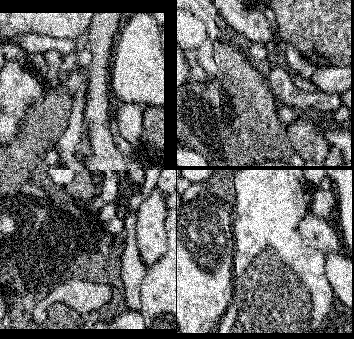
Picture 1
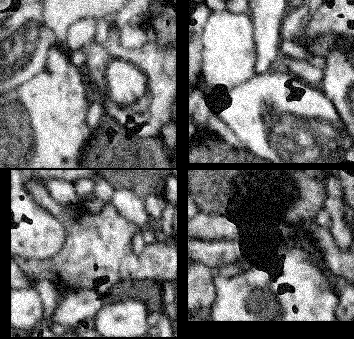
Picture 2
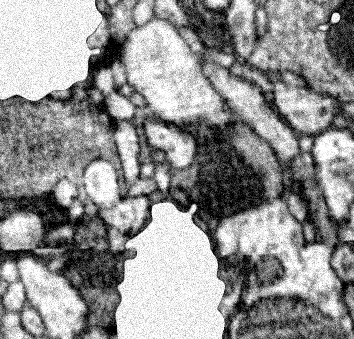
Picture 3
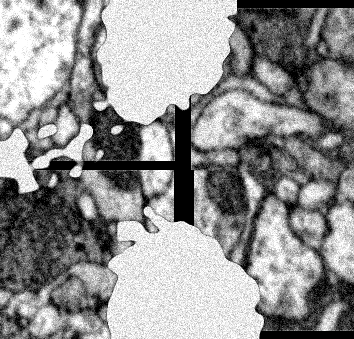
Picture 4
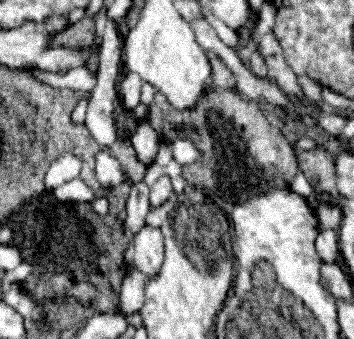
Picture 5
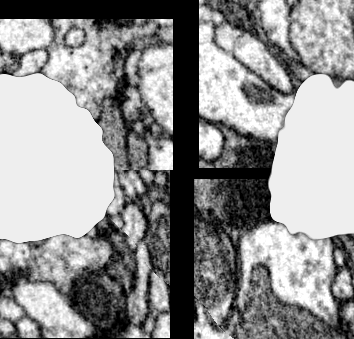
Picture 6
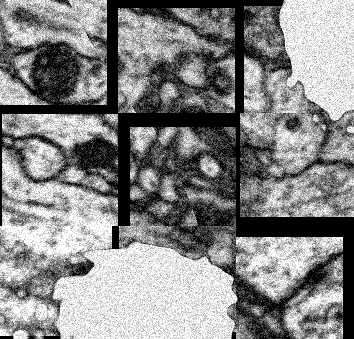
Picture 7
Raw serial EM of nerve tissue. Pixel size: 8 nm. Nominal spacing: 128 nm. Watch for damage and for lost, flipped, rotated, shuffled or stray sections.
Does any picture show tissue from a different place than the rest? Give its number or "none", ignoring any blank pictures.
7

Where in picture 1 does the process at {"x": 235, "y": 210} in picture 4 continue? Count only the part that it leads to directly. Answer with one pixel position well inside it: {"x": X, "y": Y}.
{"x": 182, "y": 298}

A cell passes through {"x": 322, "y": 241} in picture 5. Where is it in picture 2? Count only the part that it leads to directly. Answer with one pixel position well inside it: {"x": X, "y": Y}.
{"x": 350, "y": 299}

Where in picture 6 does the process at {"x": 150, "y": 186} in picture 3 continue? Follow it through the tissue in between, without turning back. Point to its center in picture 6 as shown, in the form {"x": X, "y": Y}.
{"x": 134, "y": 186}

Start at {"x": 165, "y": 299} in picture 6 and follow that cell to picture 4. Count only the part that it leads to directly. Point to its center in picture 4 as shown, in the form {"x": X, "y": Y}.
{"x": 155, "y": 156}

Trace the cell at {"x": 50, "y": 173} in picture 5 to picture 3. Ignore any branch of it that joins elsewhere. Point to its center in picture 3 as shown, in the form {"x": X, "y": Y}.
{"x": 66, "y": 192}

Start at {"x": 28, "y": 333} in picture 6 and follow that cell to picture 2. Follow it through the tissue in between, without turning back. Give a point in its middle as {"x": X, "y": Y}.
{"x": 80, "y": 304}

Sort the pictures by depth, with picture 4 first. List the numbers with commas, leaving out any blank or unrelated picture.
4, 1, 5, 3, 6, 2

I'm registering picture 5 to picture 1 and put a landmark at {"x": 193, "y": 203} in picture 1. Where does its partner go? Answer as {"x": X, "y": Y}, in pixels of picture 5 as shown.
{"x": 195, "y": 191}

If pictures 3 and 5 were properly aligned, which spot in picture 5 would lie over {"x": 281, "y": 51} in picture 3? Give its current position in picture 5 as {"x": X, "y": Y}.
{"x": 296, "y": 52}

